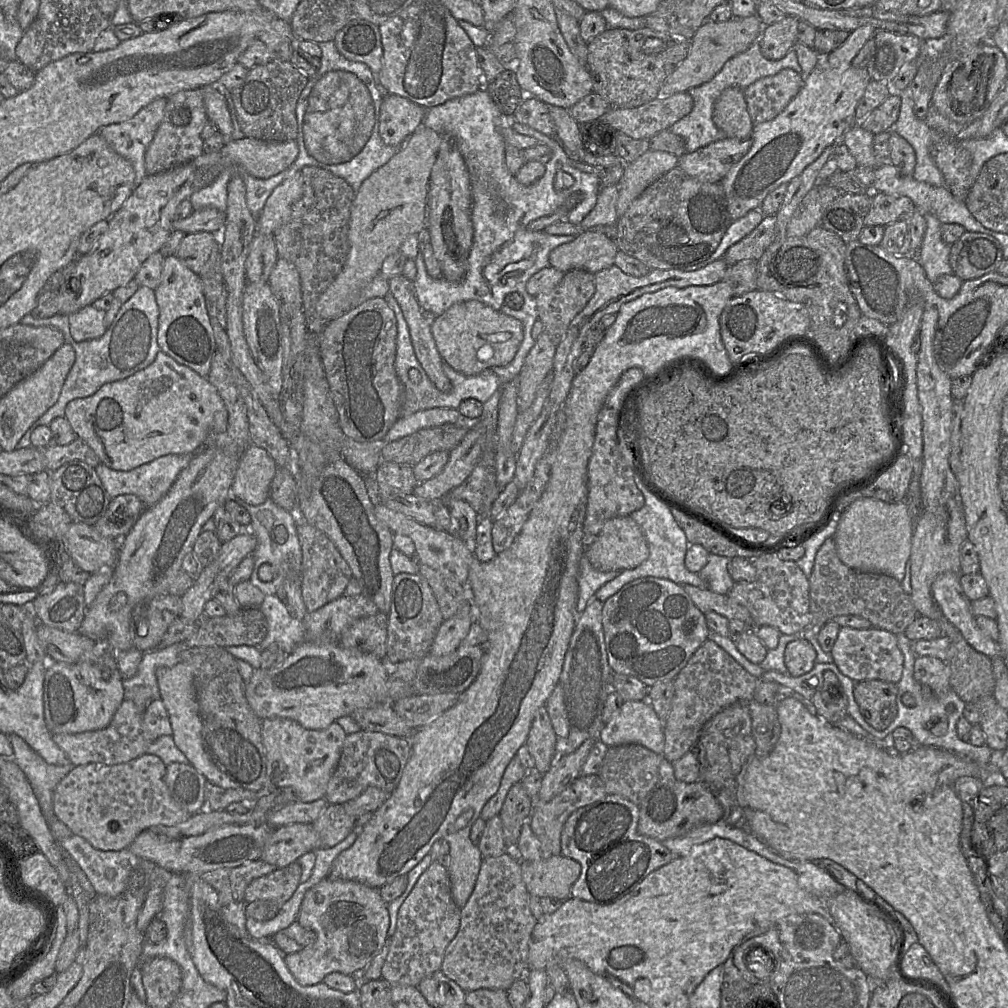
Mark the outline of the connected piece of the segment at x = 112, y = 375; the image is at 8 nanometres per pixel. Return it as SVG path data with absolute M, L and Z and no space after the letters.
M140 286L136 293L124 302L107 331L99 338L76 342L69 329L68 315L56 314L47 318L35 318L26 314L19 323L30 326L50 326L62 332L65 342L75 350L75 362L70 369L60 396L38 420L36 420L22 436L17 444L18 449L31 446L31 434L41 425L49 425L56 417L64 416L66 405L78 398L86 398L96 393L104 384L123 380L148 367L161 350L157 342L159 307L155 291L147 286Z

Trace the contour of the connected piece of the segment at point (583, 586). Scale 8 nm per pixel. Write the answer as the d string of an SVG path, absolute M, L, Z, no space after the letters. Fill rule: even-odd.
M584 555L578 566L578 597L576 610L581 614L592 597L604 584L618 576L620 571L600 571L592 566Z

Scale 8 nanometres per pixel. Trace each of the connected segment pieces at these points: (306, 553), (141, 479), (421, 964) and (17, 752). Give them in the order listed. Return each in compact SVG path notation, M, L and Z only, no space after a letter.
M297 511L296 529L302 550L301 595L307 612L313 612L343 595L352 578L351 569L333 542L307 523L300 511Z
M202 444L194 452L165 455L129 471L113 470L101 463L95 467L95 470L111 498L134 494L141 499L146 508L151 508L168 493L180 472L188 466L190 461L205 449L207 447Z
M433 860L419 877L398 910L396 929L391 937L381 979L390 986L415 986L441 969L448 944L460 927L460 909L455 904L448 870Z
M10 734L8 738L13 749L13 759L24 772L38 800L43 816L49 821L54 817L54 790L74 765L72 763L64 766L49 764L20 736Z

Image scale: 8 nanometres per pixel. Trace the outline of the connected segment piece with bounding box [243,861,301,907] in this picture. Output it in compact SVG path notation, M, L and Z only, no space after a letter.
M297 861L254 879L245 889L245 903L269 900L281 907L300 884L301 867Z

